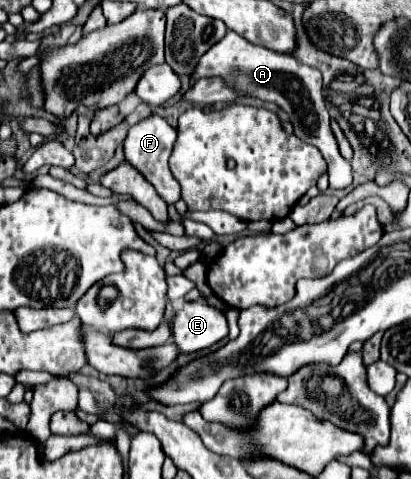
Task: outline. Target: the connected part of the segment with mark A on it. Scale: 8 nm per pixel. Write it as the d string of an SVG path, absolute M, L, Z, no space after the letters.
M228 31L222 41L212 45L198 61L198 65L192 71L194 79L200 77L222 77L228 79L228 83L236 83L240 91L248 91L248 97L256 97L262 101L274 101L280 109L284 109L290 115L290 121L294 125L294 135L302 141L314 145L320 149L328 163L328 177L330 177L330 189L344 189L352 183L352 171L350 163L342 159L336 139L330 129L330 115L326 111L324 95L322 95L322 75L318 69L308 67L286 53L276 53L260 45L252 45L242 35Z

